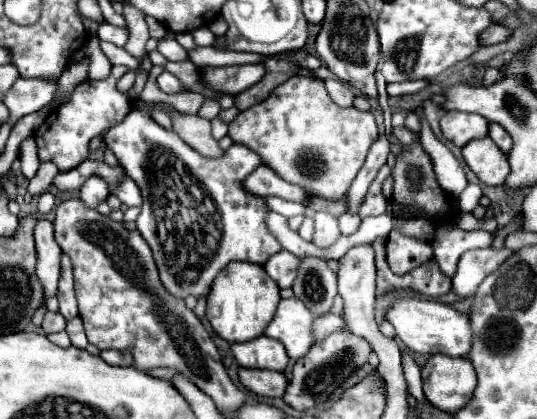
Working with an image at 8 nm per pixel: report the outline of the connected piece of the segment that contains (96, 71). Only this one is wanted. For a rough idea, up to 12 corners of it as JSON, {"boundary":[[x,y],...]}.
{"boundary":[[88,44],[88,78],[104,80],[112,64],[98,44]]}

